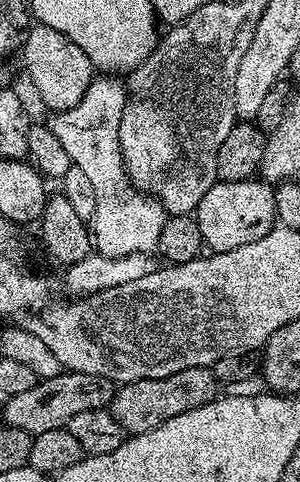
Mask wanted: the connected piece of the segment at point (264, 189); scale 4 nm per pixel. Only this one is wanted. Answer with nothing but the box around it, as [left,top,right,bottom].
[195,179,278,253]

